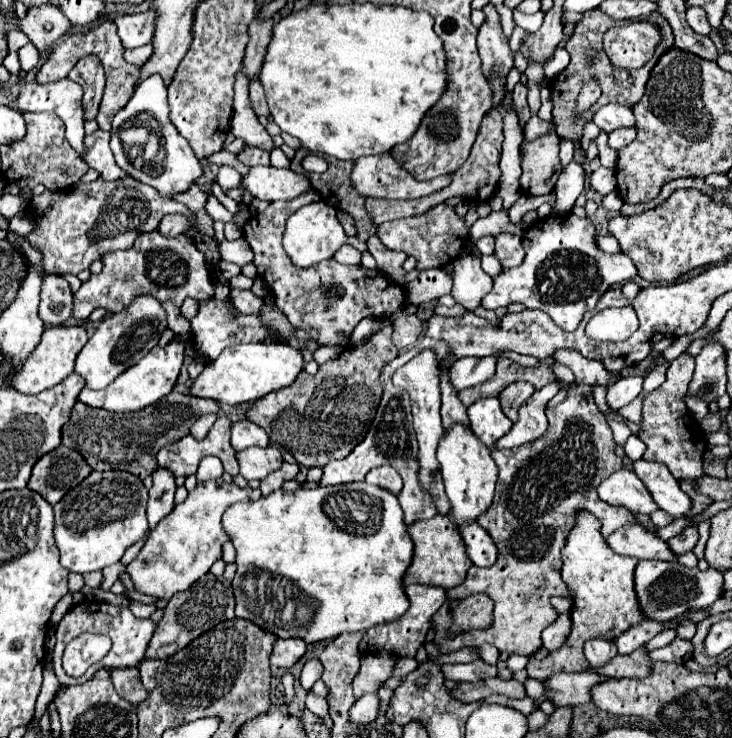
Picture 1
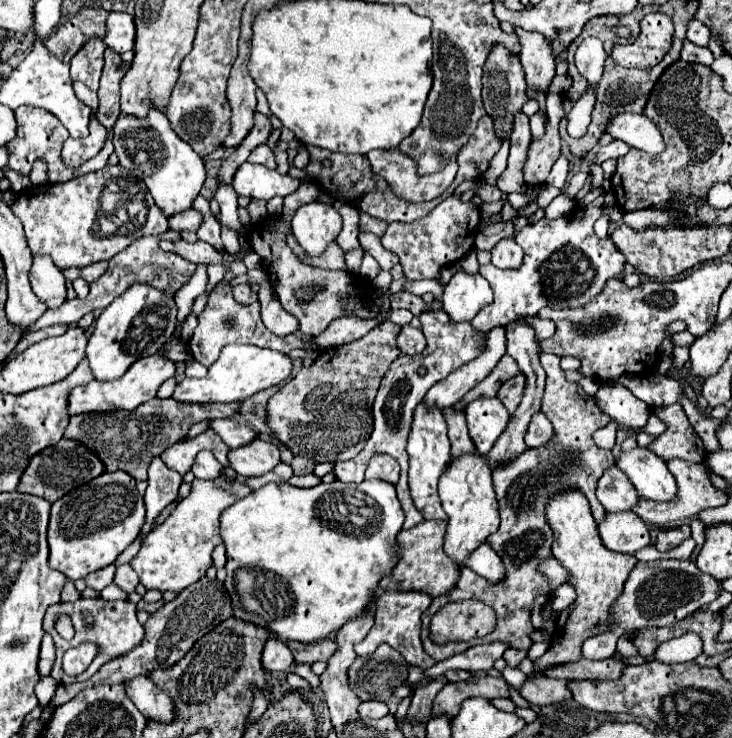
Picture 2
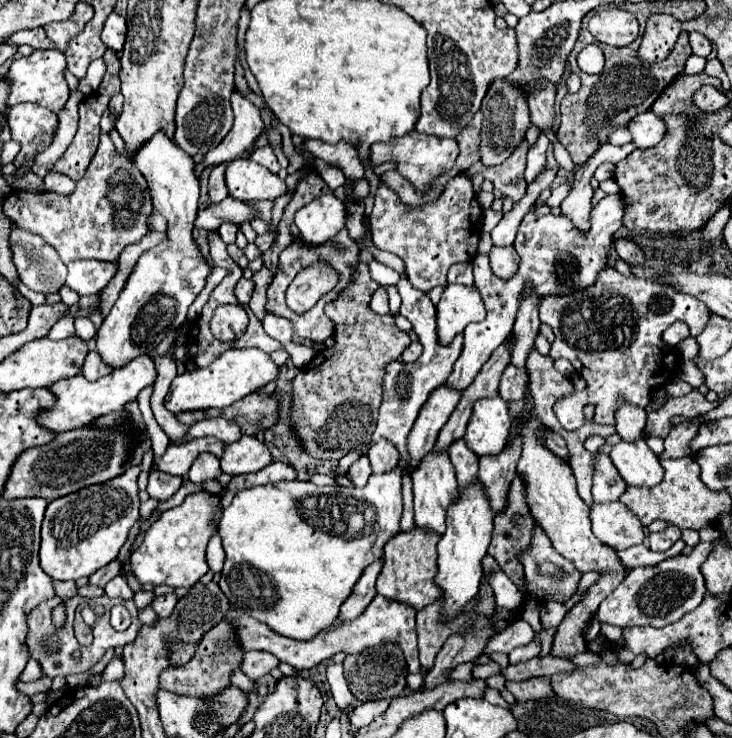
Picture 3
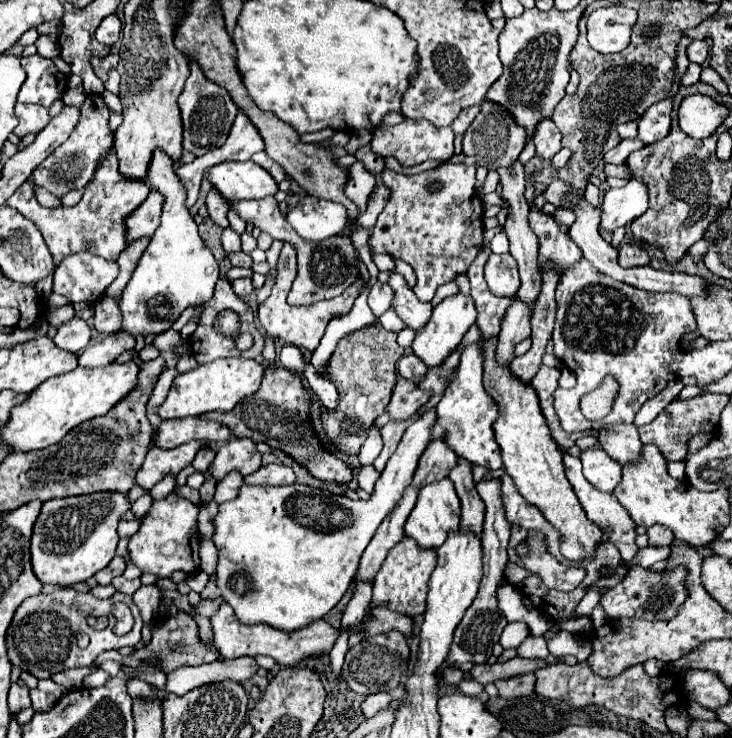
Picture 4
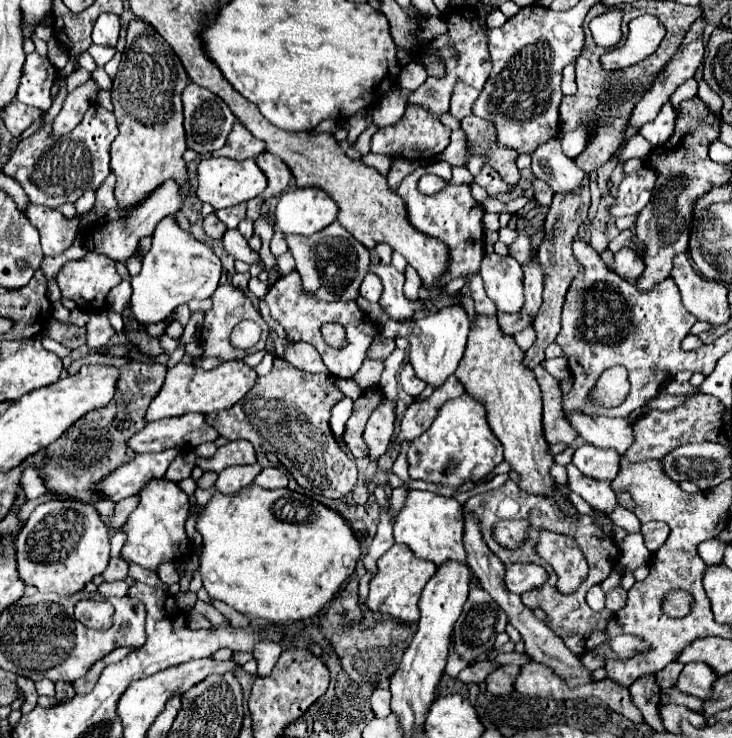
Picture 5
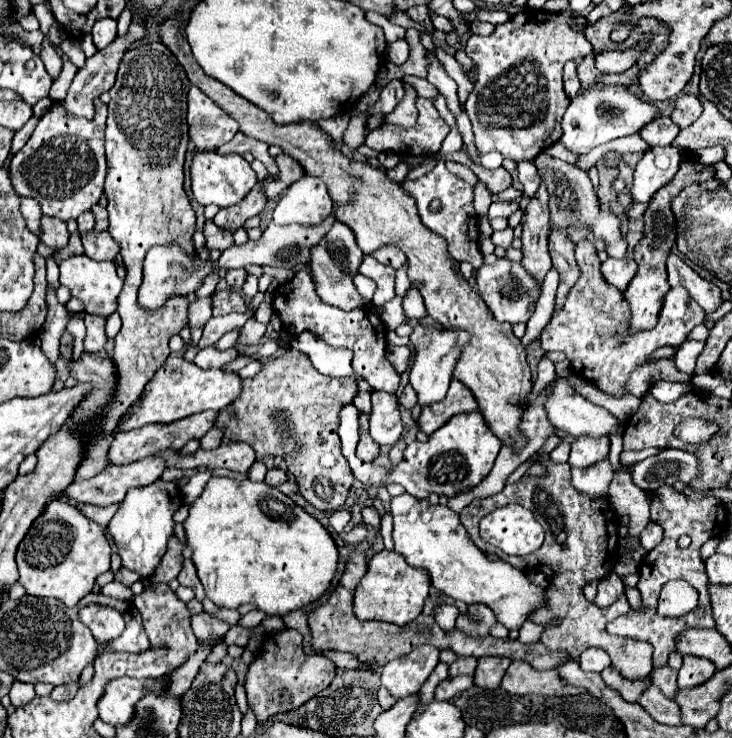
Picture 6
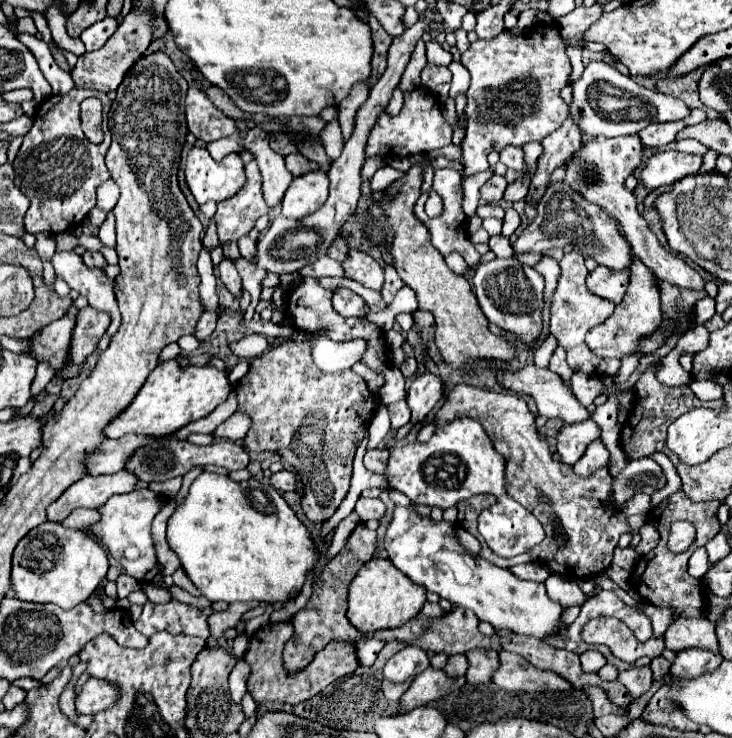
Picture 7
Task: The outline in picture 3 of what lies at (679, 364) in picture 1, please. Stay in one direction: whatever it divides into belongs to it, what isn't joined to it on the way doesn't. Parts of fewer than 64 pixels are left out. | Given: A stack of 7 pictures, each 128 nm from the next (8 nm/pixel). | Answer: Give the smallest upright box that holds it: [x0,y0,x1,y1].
[660,424,698,458]

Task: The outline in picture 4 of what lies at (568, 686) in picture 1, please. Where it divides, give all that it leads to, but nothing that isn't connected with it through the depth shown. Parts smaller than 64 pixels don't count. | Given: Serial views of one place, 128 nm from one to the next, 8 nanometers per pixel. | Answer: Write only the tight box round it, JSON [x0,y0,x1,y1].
[496,674,536,698]

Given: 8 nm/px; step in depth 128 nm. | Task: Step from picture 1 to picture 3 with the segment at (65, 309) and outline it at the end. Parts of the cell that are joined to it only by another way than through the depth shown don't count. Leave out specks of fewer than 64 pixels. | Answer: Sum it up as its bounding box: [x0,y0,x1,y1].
[10,226,66,294]

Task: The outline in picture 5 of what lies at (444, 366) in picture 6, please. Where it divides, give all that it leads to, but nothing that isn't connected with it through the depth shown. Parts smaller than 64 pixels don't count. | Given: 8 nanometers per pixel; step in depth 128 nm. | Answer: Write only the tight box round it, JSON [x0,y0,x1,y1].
[378,304,470,386]

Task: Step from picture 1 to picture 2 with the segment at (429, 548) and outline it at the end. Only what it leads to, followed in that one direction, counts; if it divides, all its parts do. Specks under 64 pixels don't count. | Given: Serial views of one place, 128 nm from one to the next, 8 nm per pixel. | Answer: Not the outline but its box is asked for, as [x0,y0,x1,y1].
[380,520,460,596]

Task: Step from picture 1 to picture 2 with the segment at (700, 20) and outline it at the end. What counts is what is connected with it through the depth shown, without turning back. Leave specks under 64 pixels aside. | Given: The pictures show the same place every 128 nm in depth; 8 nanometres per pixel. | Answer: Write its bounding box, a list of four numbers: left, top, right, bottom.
[686,18,710,46]

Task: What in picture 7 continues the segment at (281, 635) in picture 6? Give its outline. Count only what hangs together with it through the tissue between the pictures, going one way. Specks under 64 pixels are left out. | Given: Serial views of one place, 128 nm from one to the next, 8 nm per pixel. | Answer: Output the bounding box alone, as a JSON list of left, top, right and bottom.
[244,622,358,704]

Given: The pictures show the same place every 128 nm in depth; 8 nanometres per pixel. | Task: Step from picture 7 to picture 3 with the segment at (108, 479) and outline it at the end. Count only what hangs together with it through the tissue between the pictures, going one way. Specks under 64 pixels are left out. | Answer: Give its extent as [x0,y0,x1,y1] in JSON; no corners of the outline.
[156,436,226,476]

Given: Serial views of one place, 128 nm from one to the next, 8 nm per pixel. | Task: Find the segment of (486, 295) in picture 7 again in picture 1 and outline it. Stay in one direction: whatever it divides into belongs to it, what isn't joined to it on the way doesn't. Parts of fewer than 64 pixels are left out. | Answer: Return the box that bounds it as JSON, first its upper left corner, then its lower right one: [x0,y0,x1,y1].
[496,234,524,268]

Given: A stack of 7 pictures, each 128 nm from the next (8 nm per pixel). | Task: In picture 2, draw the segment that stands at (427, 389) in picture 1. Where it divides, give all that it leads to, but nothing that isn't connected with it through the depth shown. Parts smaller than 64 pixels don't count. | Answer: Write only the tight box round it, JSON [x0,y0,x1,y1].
[408,400,450,520]

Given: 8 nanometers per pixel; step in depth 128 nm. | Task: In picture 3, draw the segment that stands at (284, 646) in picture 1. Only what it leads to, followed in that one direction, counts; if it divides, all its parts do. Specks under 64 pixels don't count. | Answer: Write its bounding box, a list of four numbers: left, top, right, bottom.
[242,650,280,680]

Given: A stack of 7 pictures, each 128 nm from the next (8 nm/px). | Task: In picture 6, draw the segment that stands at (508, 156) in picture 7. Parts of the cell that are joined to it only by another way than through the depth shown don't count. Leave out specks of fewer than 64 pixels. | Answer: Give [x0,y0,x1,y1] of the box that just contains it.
[518,162,540,198]

